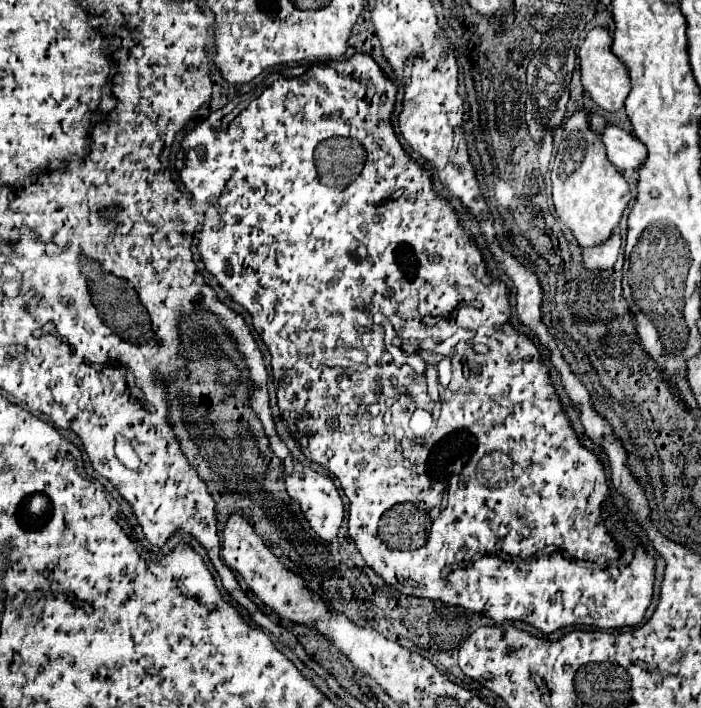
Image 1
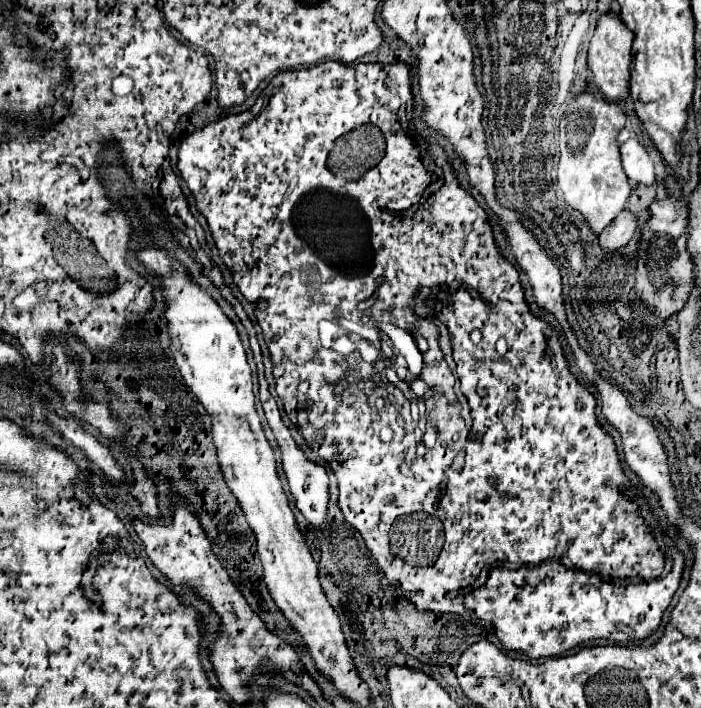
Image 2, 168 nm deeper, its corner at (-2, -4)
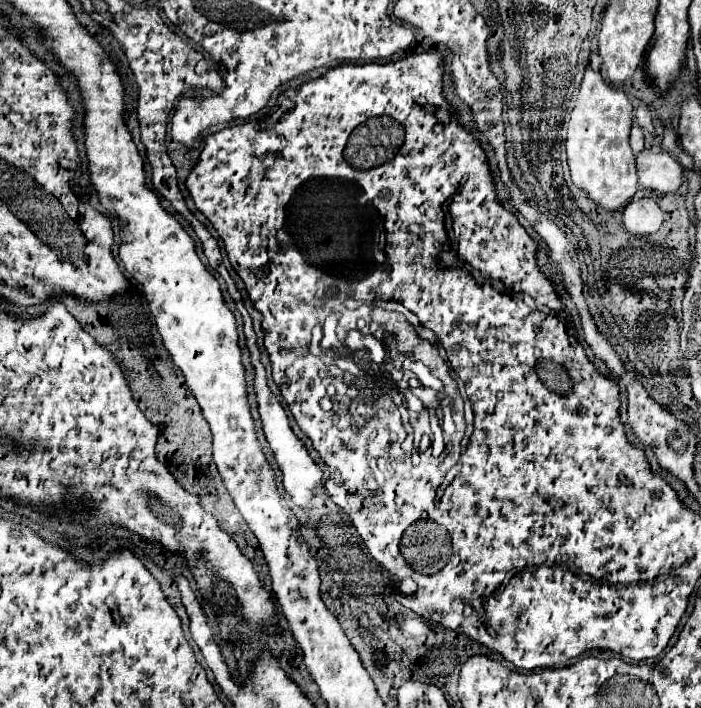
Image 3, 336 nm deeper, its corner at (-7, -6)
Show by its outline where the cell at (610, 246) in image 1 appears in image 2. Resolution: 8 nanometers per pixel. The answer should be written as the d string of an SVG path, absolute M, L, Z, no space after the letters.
M628 210L620 212L620 216L616 216L616 220L612 220L612 224L608 224L608 228L604 228L604 232L600 234L600 246L606 250L616 250L626 246L634 236L636 226L638 226L636 214Z

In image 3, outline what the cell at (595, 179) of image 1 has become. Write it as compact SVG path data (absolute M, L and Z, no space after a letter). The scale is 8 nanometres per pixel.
M587 68L585 78L581 82L579 96L577 96L577 104L571 112L571 120L567 126L567 142L565 142L567 162L569 162L573 184L579 190L583 190L595 206L601 206L609 212L617 212L619 208L623 208L637 192L637 174L635 174L635 166L633 166L635 154L629 148L631 124L633 124L633 106L631 106L631 100L627 98L627 94L621 88L609 86L605 82L605 78L601 76L601 72Z

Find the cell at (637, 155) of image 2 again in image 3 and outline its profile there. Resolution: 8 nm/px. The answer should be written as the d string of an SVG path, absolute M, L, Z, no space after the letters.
M643 148L635 154L637 178L639 186L665 194L675 192L683 182L683 168L677 160L667 152L653 152L651 148Z

